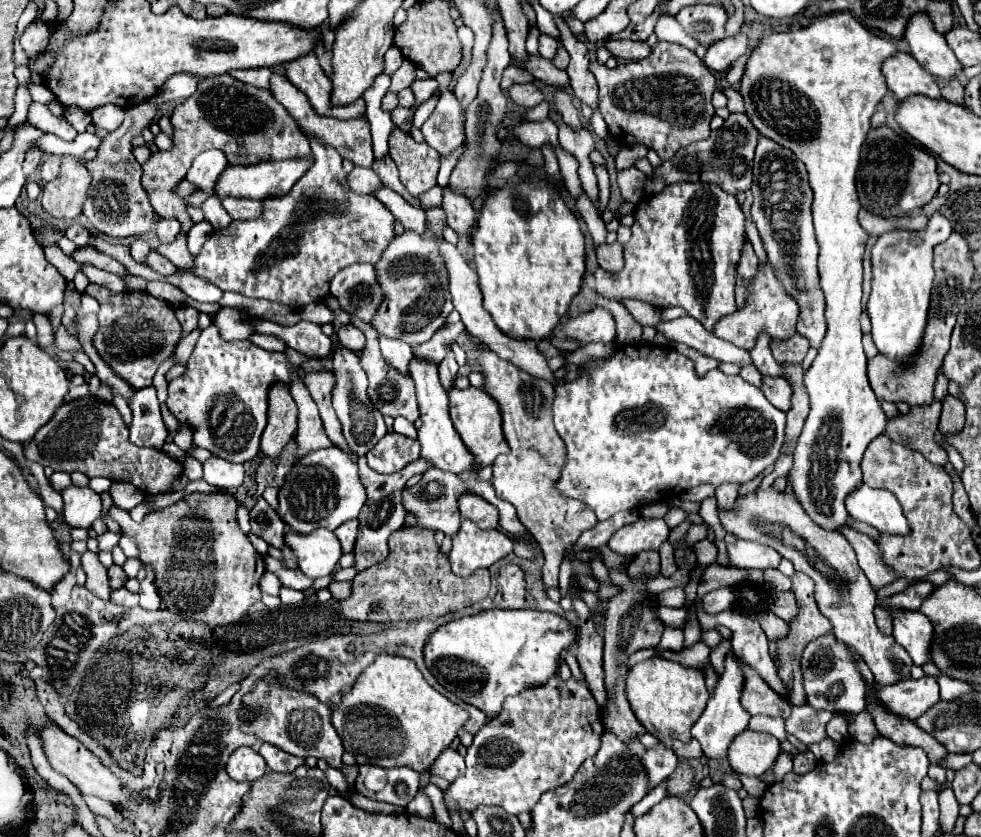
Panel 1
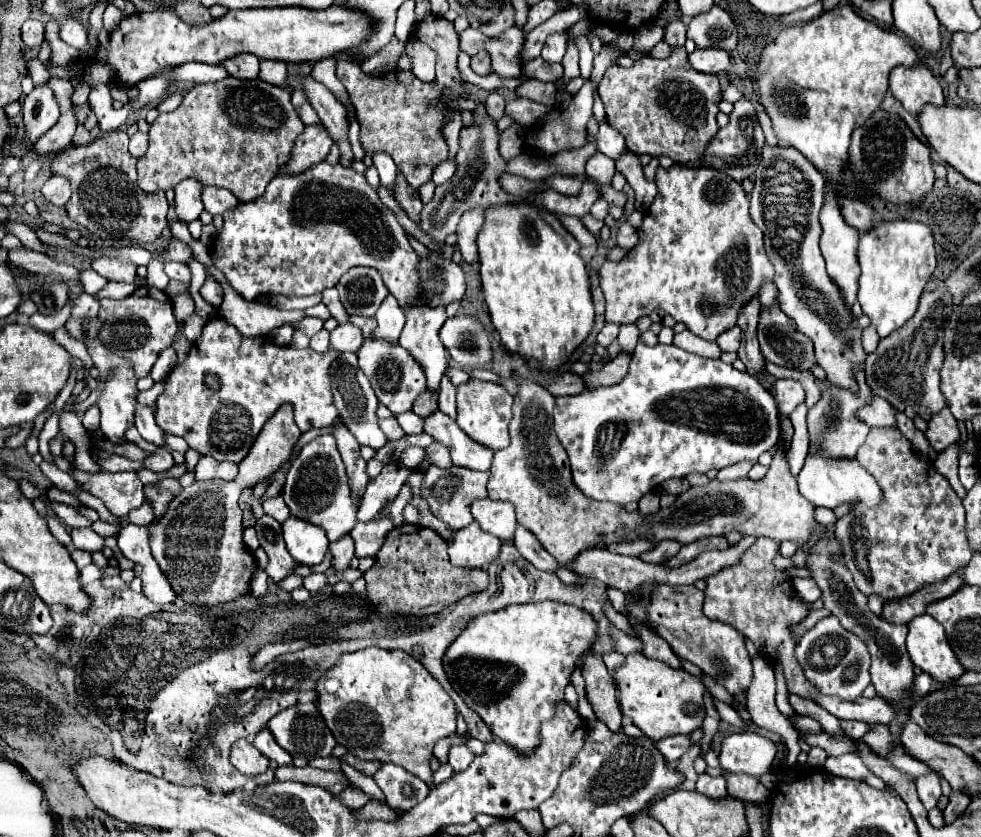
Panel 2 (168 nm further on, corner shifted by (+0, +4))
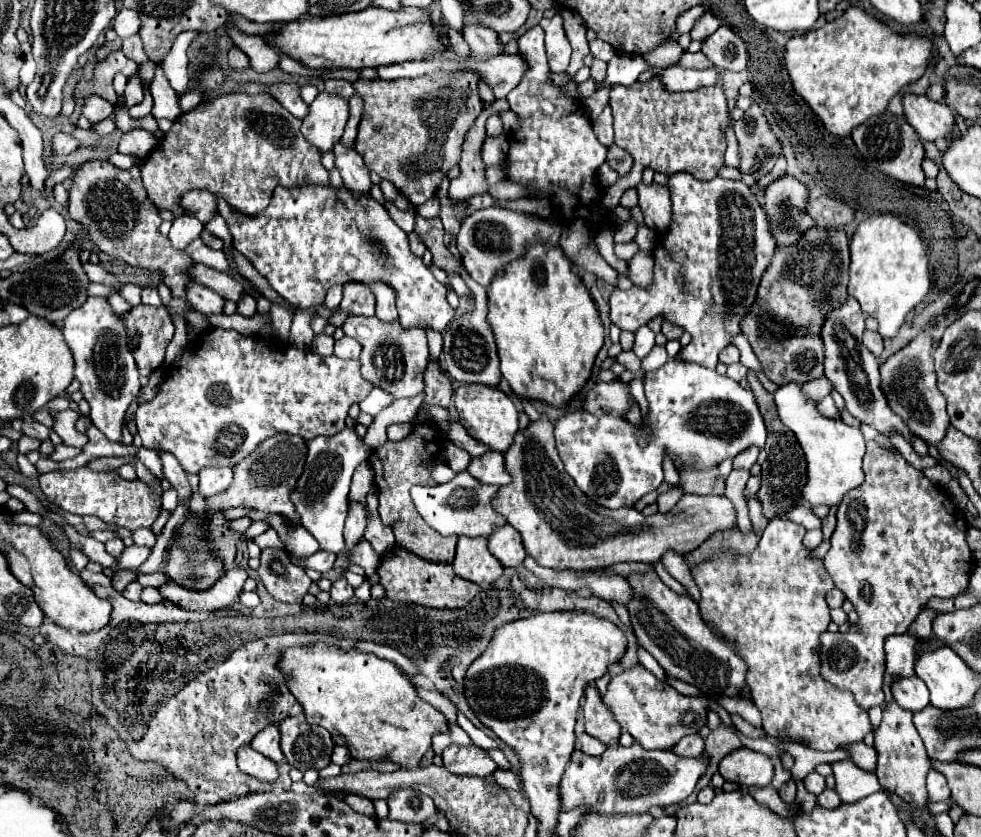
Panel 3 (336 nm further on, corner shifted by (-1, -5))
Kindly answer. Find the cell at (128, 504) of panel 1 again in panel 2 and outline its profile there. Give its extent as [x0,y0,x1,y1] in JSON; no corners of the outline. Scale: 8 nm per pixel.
[70,468,144,518]

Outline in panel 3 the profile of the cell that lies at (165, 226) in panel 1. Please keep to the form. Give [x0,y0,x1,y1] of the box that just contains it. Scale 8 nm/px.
[189,263,243,301]

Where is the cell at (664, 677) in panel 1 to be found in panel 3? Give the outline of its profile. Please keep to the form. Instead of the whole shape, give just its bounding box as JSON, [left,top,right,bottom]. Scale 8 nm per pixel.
[603,665,707,749]

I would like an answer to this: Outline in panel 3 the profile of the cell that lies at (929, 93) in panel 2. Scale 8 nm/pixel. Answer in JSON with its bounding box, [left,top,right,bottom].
[903,93,955,141]

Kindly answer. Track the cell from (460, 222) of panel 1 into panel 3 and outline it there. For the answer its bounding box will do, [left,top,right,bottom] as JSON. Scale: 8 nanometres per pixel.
[457,207,561,287]

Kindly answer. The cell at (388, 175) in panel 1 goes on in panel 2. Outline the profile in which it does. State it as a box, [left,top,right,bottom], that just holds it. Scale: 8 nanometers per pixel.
[394,172,422,224]

